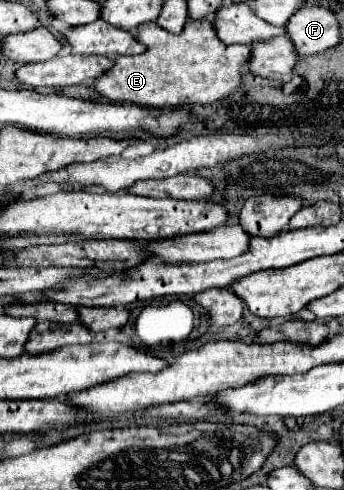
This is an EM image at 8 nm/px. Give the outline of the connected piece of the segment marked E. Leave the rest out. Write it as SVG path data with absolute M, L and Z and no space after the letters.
M187 20L181 34L171 34L155 22L139 26L137 38L149 46L145 54L113 58L113 68L95 80L93 88L111 102L139 106L189 106L211 104L229 96L241 84L241 66L247 62L249 46L225 46L209 20Z

